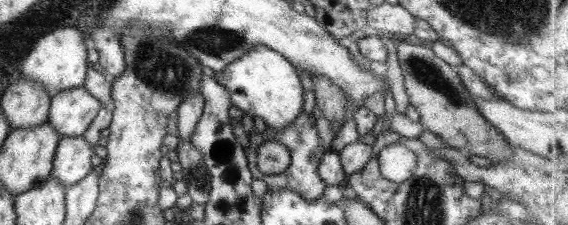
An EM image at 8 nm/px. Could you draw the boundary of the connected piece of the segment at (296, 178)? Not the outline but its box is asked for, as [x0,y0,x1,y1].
[243,111,325,201]

